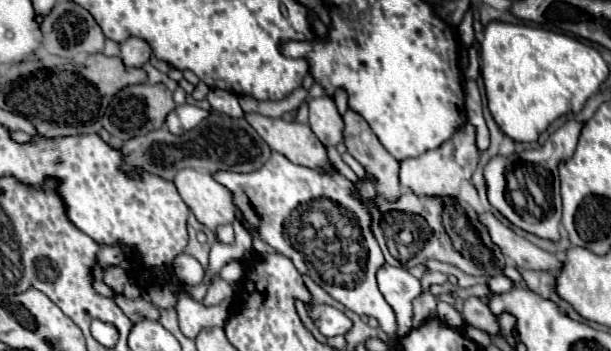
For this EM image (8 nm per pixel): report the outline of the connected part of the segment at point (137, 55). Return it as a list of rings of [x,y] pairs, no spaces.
[[[129,37],[125,43],[121,43],[121,59],[125,67],[141,67],[149,61],[151,49],[145,41],[137,37]]]

